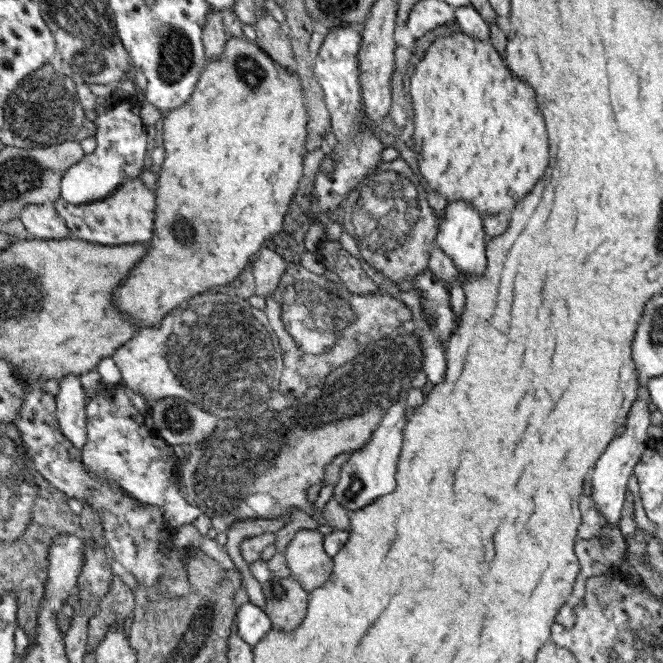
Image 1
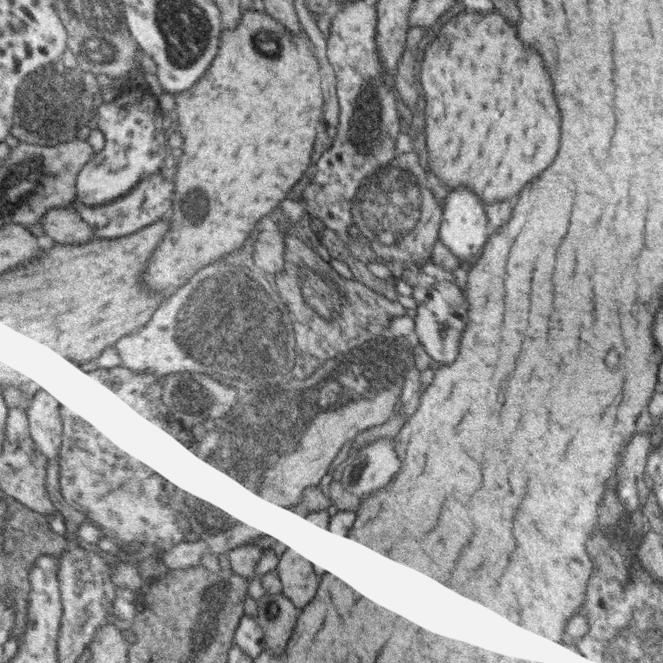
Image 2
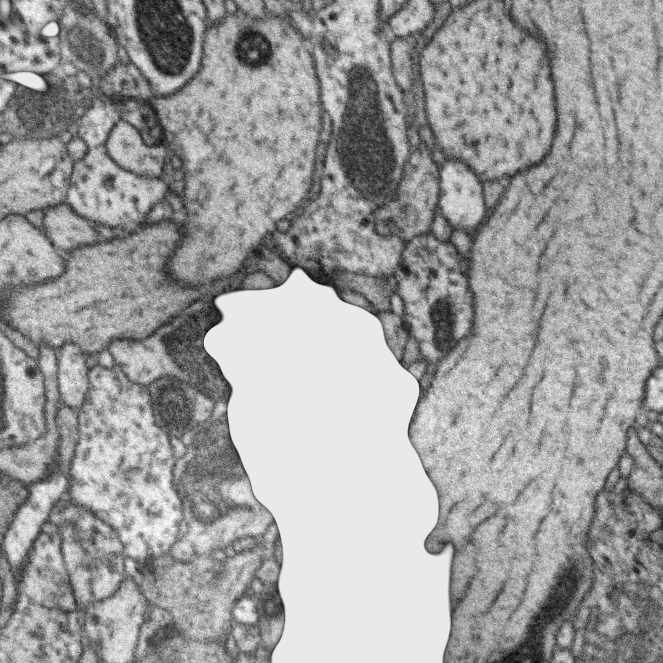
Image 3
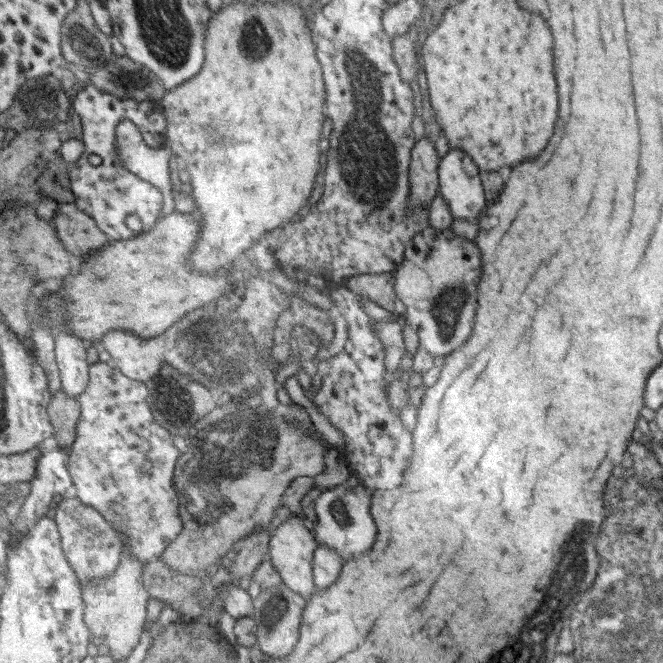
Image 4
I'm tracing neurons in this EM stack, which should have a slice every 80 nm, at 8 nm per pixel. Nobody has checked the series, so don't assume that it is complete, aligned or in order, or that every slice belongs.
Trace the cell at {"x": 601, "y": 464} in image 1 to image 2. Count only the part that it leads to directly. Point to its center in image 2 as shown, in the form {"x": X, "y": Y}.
{"x": 632, "y": 460}

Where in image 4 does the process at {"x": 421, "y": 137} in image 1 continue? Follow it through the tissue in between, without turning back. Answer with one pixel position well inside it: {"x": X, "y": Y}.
{"x": 488, "y": 66}

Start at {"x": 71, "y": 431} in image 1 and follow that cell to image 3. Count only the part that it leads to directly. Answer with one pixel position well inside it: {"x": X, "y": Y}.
{"x": 74, "y": 370}

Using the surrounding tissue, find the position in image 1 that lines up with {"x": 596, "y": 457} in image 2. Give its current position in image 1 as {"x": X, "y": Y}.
{"x": 582, "y": 465}

